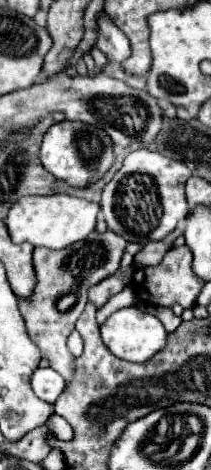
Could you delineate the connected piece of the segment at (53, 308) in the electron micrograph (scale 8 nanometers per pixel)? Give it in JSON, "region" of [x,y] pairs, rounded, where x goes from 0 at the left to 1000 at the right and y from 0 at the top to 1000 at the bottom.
{"region":[[[436,491],[436,500],[389,517],[351,517],[284,534],[209,526],[161,530],[180,606],[142,640],[95,636],[95,662],[114,670],[133,713],[199,747],[199,760],[227,764],[237,781],[275,789],[313,811],[351,798],[351,760],[313,738],[313,721],[351,704],[370,674],[417,645],[417,615],[559,577],[597,521],[607,517],[569,500],[540,500],[540,491]]]}

